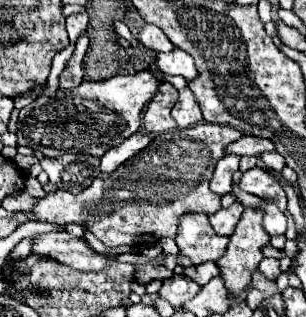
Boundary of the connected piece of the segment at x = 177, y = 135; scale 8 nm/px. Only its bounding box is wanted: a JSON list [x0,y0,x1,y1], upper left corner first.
[31,122,243,246]

